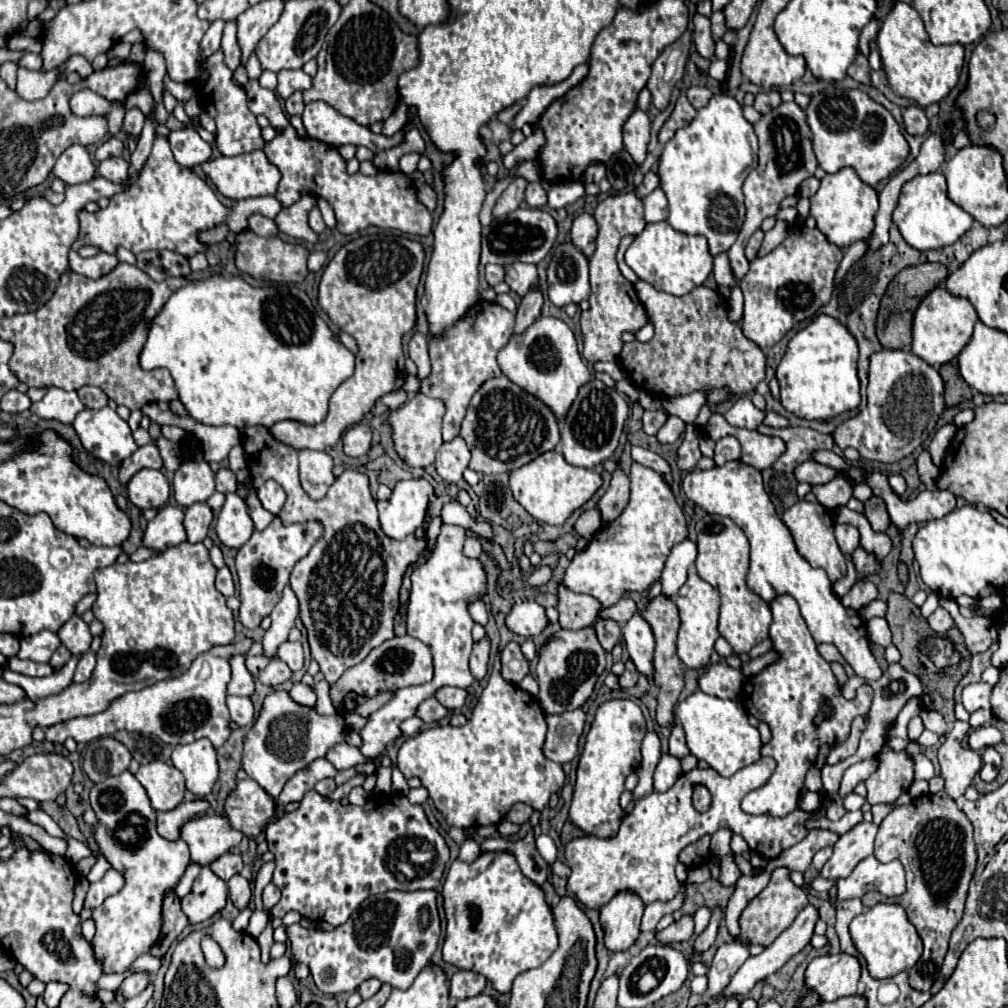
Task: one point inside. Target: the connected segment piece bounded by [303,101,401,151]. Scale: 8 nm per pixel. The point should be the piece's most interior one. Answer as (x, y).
(322, 122)

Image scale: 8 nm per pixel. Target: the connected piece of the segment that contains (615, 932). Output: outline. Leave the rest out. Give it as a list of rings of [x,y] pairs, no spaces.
[[[621,891],[605,907],[601,907],[601,925],[605,931],[605,945],[611,953],[629,949],[639,937],[639,923],[645,903],[633,891]]]

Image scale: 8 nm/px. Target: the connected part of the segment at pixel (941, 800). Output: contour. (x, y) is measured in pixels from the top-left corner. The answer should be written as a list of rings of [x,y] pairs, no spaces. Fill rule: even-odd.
[[[921,795],[913,803],[899,807],[899,813],[889,813],[887,819],[883,819],[875,841],[875,857],[879,861],[899,859],[903,863],[907,871],[907,891],[901,897],[867,893],[863,905],[899,903],[907,911],[909,921],[915,925],[925,945],[921,959],[909,969],[909,985],[917,991],[929,991],[939,977],[951,931],[961,921],[969,881],[975,873],[977,849],[973,827],[957,803],[947,795]]]

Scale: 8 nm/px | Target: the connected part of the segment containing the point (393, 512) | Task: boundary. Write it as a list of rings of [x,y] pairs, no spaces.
[[[427,479],[399,481],[393,495],[387,501],[379,501],[379,521],[383,531],[393,539],[405,539],[423,525],[425,511],[429,507],[429,497],[433,495],[433,485]]]

